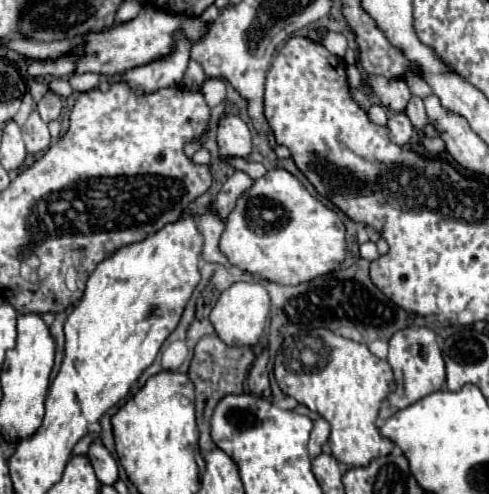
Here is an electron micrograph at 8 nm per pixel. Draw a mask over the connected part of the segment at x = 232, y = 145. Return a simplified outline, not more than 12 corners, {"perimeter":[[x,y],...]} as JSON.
{"perimeter":[[226,115],[218,123],[220,157],[248,157],[248,125]]}

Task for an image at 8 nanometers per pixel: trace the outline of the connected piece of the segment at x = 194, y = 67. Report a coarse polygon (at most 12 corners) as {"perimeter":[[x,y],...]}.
{"perimeter":[[192,59],[182,85],[200,91],[207,76],[200,63]]}

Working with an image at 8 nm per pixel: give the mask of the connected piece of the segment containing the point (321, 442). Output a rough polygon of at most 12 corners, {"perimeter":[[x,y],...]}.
{"perimeter":[[320,417],[310,433],[308,453],[312,459],[322,453],[330,437],[330,425]]}

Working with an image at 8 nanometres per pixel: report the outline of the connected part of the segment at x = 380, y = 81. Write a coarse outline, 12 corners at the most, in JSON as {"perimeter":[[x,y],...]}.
{"perimeter":[[366,75],[366,85],[396,113],[412,97],[406,81]]}

